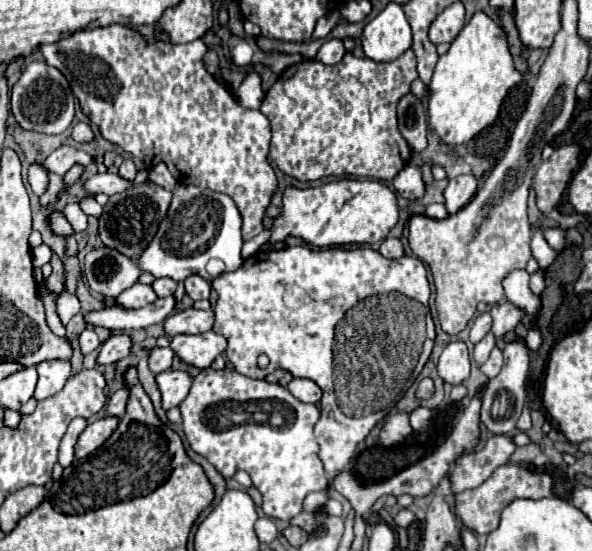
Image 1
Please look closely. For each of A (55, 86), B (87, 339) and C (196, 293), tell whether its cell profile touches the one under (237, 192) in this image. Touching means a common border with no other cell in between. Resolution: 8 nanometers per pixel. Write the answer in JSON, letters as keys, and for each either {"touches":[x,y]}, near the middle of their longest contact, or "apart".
{"A":{"touches":[64,76]},"B":"apart","C":"apart"}

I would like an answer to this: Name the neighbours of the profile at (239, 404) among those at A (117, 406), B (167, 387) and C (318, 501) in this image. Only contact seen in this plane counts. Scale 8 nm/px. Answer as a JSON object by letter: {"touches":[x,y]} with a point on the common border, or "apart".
{"A":"apart","B":{"touches":[187,393]},"C":{"touches":[306,497]}}

